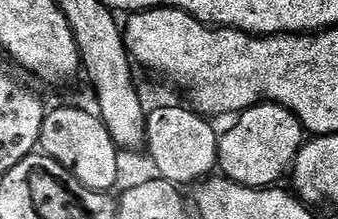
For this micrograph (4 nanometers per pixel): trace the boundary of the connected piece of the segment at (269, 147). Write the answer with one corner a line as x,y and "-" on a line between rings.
260,102
243,111
227,131
219,134
218,173
242,186
254,190
271,188
279,177
294,167
295,158
305,141
305,131
299,117
276,102

